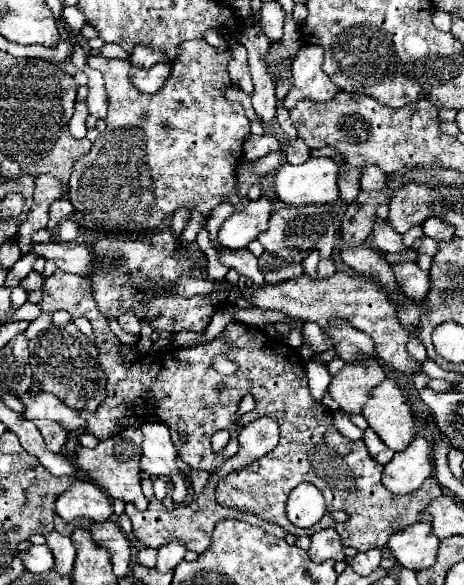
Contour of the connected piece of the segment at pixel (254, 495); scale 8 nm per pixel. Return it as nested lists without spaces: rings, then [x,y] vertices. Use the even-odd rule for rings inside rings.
[[[55,270],[55,274],[53,274],[53,276],[49,276],[49,278],[47,278],[47,280],[45,280],[45,284],[43,284],[43,290],[45,290],[45,294],[43,294],[43,298],[41,298],[41,302],[39,302],[39,308],[41,308],[41,314],[45,314],[45,312],[57,312],[57,310],[67,310],[67,312],[69,312],[69,314],[71,314],[71,316],[73,316],[73,318],[77,318],[77,316],[83,316],[83,318],[87,318],[87,320],[89,320],[89,322],[91,322],[91,326],[93,326],[93,332],[95,332],[95,338],[97,338],[97,342],[95,342],[95,344],[97,344],[97,348],[99,348],[99,364],[101,364],[101,368],[103,368],[103,372],[105,372],[105,378],[107,378],[107,398],[105,398],[105,404],[101,404],[101,406],[99,406],[99,408],[97,408],[97,410],[95,410],[95,412],[93,412],[93,414],[89,414],[89,416],[87,416],[87,418],[85,418],[85,420],[87,420],[87,422],[85,422],[85,428],[87,428],[87,432],[91,432],[91,434],[95,434],[95,436],[97,436],[97,438],[99,438],[99,440],[107,440],[107,438],[111,438],[111,436],[113,436],[113,434],[115,434],[115,430],[117,430],[117,418],[121,418],[121,416],[149,416],[149,414],[157,414],[157,416],[161,416],[161,420],[163,420],[163,422],[165,422],[165,424],[167,424],[167,426],[169,426],[169,428],[171,428],[171,430],[175,430],[175,432],[177,432],[177,434],[181,434],[181,432],[187,432],[187,434],[189,434],[189,440],[187,440],[187,442],[183,442],[183,446],[181,446],[181,450],[179,450],[179,456],[181,456],[181,460],[183,460],[183,462],[185,462],[185,464],[189,464],[189,466],[191,466],[191,468],[197,468],[197,470],[205,470],[205,472],[209,472],[209,474],[211,474],[211,472],[217,472],[217,468],[219,468],[219,466],[221,466],[221,464],[223,464],[223,462],[225,462],[225,460],[227,460],[227,458],[231,458],[231,456],[233,456],[233,454],[235,454],[235,452],[237,452],[237,450],[239,450],[239,444],[237,444],[237,434],[239,434],[239,430],[241,430],[241,428],[243,428],[243,426],[245,426],[245,424],[247,424],[247,422],[253,422],[253,420],[257,420],[257,418],[263,418],[263,416],[271,416],[271,418],[273,418],[273,420],[275,420],[275,422],[277,422],[277,424],[279,424],[279,430],[281,430],[281,440],[279,440],[279,444],[277,444],[277,446],[275,446],[275,450],[271,450],[271,454],[267,454],[267,456],[263,456],[263,458],[259,458],[259,460],[257,460],[257,462],[253,462],[253,464],[249,464],[249,468],[247,468],[247,470],[245,470],[245,472],[235,472],[235,474],[231,474],[231,476],[225,476],[225,478],[221,478],[221,480],[219,480],[219,484],[217,484],[217,502],[219,502],[219,504],[221,504],[221,506],[227,506],[227,508],[237,508],[237,510],[241,510],[241,512],[251,512],[251,514],[255,514],[255,516],[261,516],[261,518],[263,518],[263,520],[267,520],[267,522],[271,522],[271,524],[277,524],[277,526],[281,526],[281,528],[285,528],[285,530],[287,530],[287,532],[291,532],[291,534],[295,534],[295,536],[299,536],[299,534],[307,534],[307,536],[311,536],[311,534],[315,534],[315,532],[317,532],[317,530],[323,530],[323,528],[333,528],[333,530],[337,530],[337,532],[339,532],[339,536],[341,536],[341,542],[343,542],[343,544],[345,544],[345,546],[353,546],[353,548],[355,548],[355,550],[359,550],[359,552],[367,552],[367,550],[371,550],[371,548],[383,548],[383,546],[385,546],[385,544],[387,544],[387,540],[389,540],[389,536],[391,536],[391,534],[395,534],[395,532],[399,532],[399,530],[403,530],[403,528],[405,528],[405,526],[411,526],[411,524],[415,524],[415,522],[421,522],[421,520],[431,520],[431,516],[429,516],[429,514],[427,514],[427,504],[429,504],[429,502],[431,502],[431,500],[435,500],[435,498],[437,498],[437,496],[441,496],[441,494],[443,494],[443,490],[441,490],[441,486],[439,486],[439,484],[437,484],[437,480],[435,480],[435,478],[433,478],[433,476],[431,476],[431,478],[429,478],[429,480],[427,480],[427,482],[425,482],[425,484],[423,484],[423,486],[421,486],[421,488],[419,488],[419,490],[415,490],[415,492],[411,492],[411,494],[403,494],[403,496],[399,496],[399,494],[393,494],[393,492],[389,492],[389,490],[387,490],[387,488],[385,488],[385,486],[383,486],[383,482],[381,482],[381,474],[383,474],[383,472],[381,472],[381,464],[377,464],[377,462],[375,462],[375,460],[373,460],[373,458],[371,458],[371,456],[369,456],[369,452],[367,452],[367,448],[365,448],[365,442],[363,442],[363,440],[349,440],[349,438],[347,438],[347,436],[343,436],[343,434],[341,434],[341,432],[339,432],[339,430],[337,430],[337,428],[335,428],[335,424],[333,424],[333,414],[331,414],[331,413],[332,413],[332,412],[331,412],[331,411],[330,411],[330,410],[329,410],[329,408],[327,408],[327,406],[325,406],[325,404],[321,404],[321,402],[315,402],[315,400],[313,400],[313,396],[311,396],[311,394],[309,394],[309,384],[307,384],[307,372],[305,372],[305,364],[303,364],[303,360],[301,360],[301,356],[299,356],[299,354],[297,354],[297,352],[295,352],[295,350],[293,350],[293,348],[289,348],[289,346],[285,346],[285,344],[281,344],[281,342],[277,342],[277,340],[275,340],[275,338],[271,338],[271,336],[269,336],[269,334],[265,334],[265,332],[263,332],[263,330],[261,330],[261,328],[255,328],[255,326],[247,326],[247,324],[241,324],[241,322],[231,322],[231,324],[227,324],[227,326],[225,326],[225,330],[223,330],[223,332],[221,332],[221,336],[219,336],[219,338],[215,338],[215,340],[211,340],[211,342],[205,342],[205,344],[199,344],[199,346],[195,346],[195,348],[171,348],[171,350],[159,350],[159,352],[157,352],[157,354],[155,354],[155,356],[153,356],[153,364],[151,364],[151,366],[149,366],[149,370],[143,370],[143,364],[141,364],[141,362],[133,362],[133,364],[131,364],[131,366],[125,366],[125,364],[123,364],[123,362],[121,362],[121,358],[119,358],[119,356],[117,356],[117,350],[119,350],[119,340],[117,340],[117,338],[115,338],[115,334],[113,334],[113,332],[111,332],[111,328],[109,328],[109,322],[107,322],[107,320],[105,320],[105,316],[103,316],[103,314],[101,314],[101,312],[99,312],[99,310],[97,310],[97,306],[95,306],[95,302],[93,302],[93,296],[91,296],[91,294],[89,294],[89,292],[91,292],[91,290],[89,290],[89,284],[87,284],[87,282],[85,282],[85,278],[83,278],[83,276],[77,276],[77,274],[69,274],[69,272],[61,272],[61,270]],[[221,352],[225,352],[225,354],[237,354],[237,364],[239,364],[239,370],[237,370],[237,374],[235,374],[235,376],[223,376],[223,374],[219,374],[219,372],[215,372],[215,370],[213,370],[213,366],[211,366],[211,358],[213,358],[213,356],[215,356],[215,354],[221,354]],[[219,384],[225,384],[225,388],[223,388],[223,390],[217,390],[217,386],[219,386]],[[245,394],[251,394],[251,396],[253,396],[253,398],[255,398],[255,408],[253,408],[253,412],[249,412],[249,414],[245,414],[245,416],[243,416],[243,418],[241,418],[241,420],[243,420],[243,422],[245,422],[245,424],[239,424],[239,422],[231,422],[231,416],[233,416],[233,414],[235,414],[235,412],[237,412],[237,408],[239,408],[239,402],[241,402],[241,398],[243,398],[243,396],[245,396]],[[217,430],[229,430],[229,432],[231,432],[231,442],[229,442],[229,444],[227,444],[227,448],[225,448],[225,450],[223,450],[223,452],[221,452],[221,454],[215,454],[215,452],[213,452],[213,450],[211,450],[211,436],[213,436],[213,434],[215,434],[215,432],[217,432]],[[299,482],[311,482],[311,484],[313,484],[313,486],[317,486],[317,488],[319,488],[319,490],[321,490],[321,492],[323,492],[323,496],[325,496],[325,504],[327,504],[327,512],[325,512],[325,516],[323,516],[323,520],[321,520],[321,522],[317,522],[317,524],[313,524],[313,526],[311,526],[311,528],[297,528],[297,526],[293,526],[293,524],[291,524],[291,522],[285,522],[285,502],[287,502],[287,496],[289,496],[289,492],[291,492],[291,490],[293,490],[293,488],[295,488],[295,486],[297,486],[297,484],[299,484]],[[333,510],[345,510],[345,512],[347,512],[347,514],[349,514],[349,522],[345,522],[345,524],[337,524],[337,522],[333,522],[333,520],[331,520],[331,512],[333,512]]]

